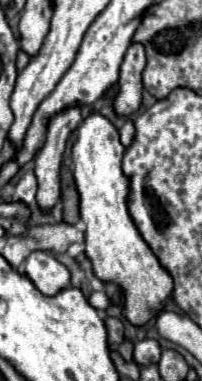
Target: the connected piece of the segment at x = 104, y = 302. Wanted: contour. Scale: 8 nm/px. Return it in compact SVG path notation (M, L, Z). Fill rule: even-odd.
M93 291L91 297L89 297L89 303L91 303L99 313L103 313L103 311L107 309L107 305L109 305L109 297L107 297L103 291Z

